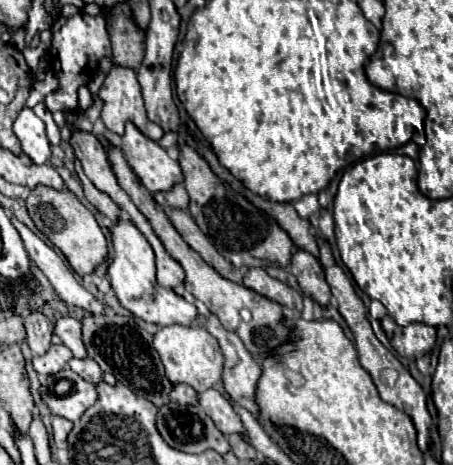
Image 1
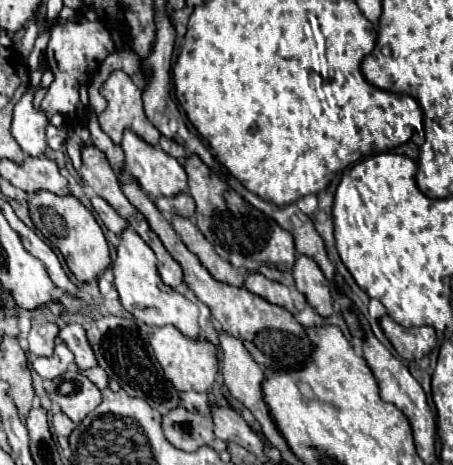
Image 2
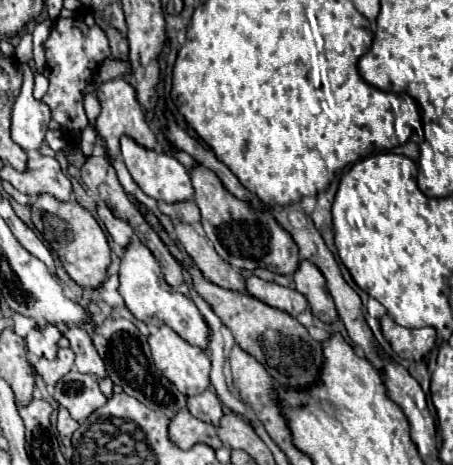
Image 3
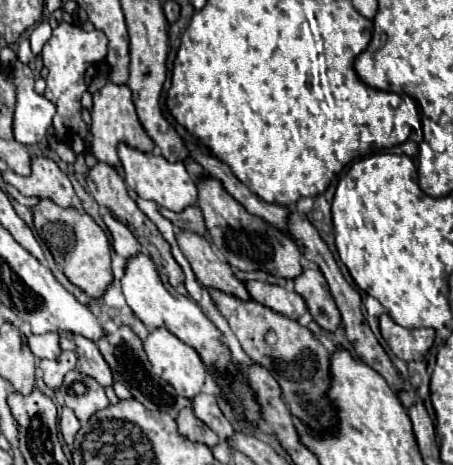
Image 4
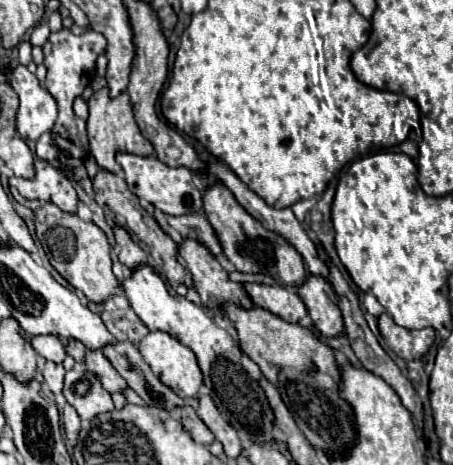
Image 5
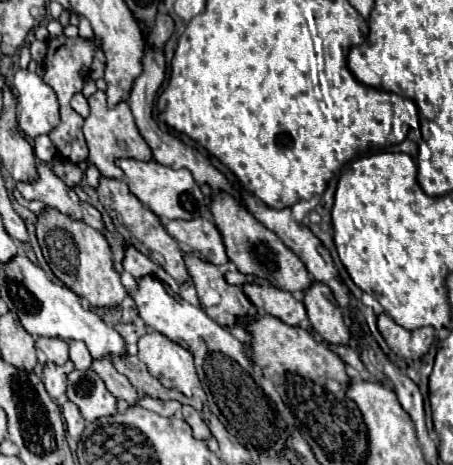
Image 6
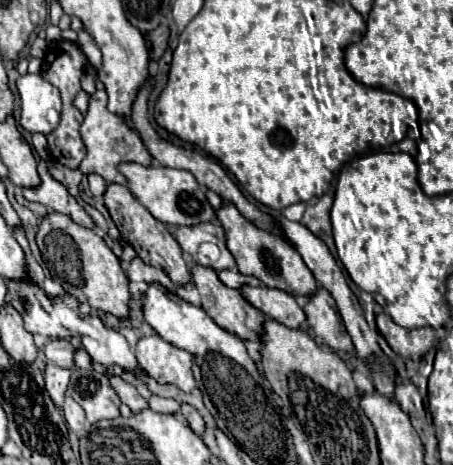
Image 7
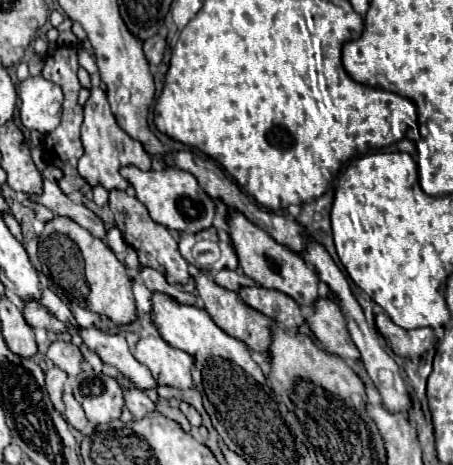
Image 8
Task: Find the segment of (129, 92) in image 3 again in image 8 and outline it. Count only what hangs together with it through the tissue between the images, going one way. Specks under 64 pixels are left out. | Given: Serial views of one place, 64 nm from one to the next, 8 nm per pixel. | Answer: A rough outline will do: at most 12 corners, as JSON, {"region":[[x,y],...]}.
{"region":[[94,56],[91,77],[78,174],[108,192],[128,190],[118,170],[150,170],[152,158],[110,112]]}

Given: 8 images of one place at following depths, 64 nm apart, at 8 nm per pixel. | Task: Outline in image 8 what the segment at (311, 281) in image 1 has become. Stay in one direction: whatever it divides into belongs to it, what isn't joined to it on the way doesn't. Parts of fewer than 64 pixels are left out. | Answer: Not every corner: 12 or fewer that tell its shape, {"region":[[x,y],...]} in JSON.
{"region":[[320,298],[308,326],[328,354],[360,360],[344,314]]}

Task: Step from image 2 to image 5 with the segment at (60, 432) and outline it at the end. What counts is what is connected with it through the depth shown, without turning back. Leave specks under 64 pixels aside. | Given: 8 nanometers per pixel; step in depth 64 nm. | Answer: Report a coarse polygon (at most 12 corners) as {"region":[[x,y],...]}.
{"region":[[66,404],[62,410],[64,430],[70,442],[80,432],[78,412]]}

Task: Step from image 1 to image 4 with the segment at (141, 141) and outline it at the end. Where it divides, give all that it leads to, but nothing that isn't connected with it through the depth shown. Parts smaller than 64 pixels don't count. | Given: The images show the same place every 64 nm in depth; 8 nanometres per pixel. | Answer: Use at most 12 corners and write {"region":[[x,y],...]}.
{"region":[[118,146],[126,186],[160,208],[196,206],[182,162]]}

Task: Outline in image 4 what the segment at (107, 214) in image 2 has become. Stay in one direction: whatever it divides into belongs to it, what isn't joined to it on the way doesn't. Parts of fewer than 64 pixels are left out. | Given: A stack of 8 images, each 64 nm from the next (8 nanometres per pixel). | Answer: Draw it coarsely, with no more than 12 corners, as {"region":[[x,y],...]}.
{"region":[[106,208],[102,220],[114,238],[114,252],[124,260],[138,256],[140,244]]}

